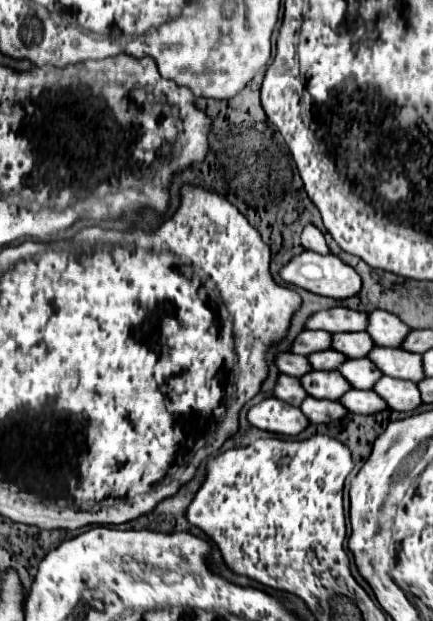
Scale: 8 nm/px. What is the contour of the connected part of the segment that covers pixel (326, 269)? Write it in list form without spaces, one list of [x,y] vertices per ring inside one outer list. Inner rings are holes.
[[[305,250],[305,252],[297,254],[295,258],[291,258],[287,264],[283,264],[279,270],[279,276],[287,284],[293,284],[297,288],[309,290],[319,296],[337,298],[337,300],[351,298],[361,290],[361,278],[349,264],[341,262],[335,254],[315,254],[313,250]]]

